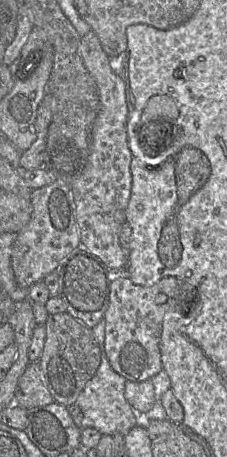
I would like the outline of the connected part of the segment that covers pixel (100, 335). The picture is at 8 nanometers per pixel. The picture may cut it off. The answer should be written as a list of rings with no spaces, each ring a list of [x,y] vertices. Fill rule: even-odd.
[[[104,317],[92,328],[92,332],[99,345],[101,362],[95,375],[86,383],[84,389],[75,402],[83,414],[82,428],[95,428],[103,435],[113,436],[116,433],[120,433],[125,436],[132,428],[138,425],[139,414],[133,410],[124,396],[125,383],[127,379],[112,369],[107,358],[104,347]]]

